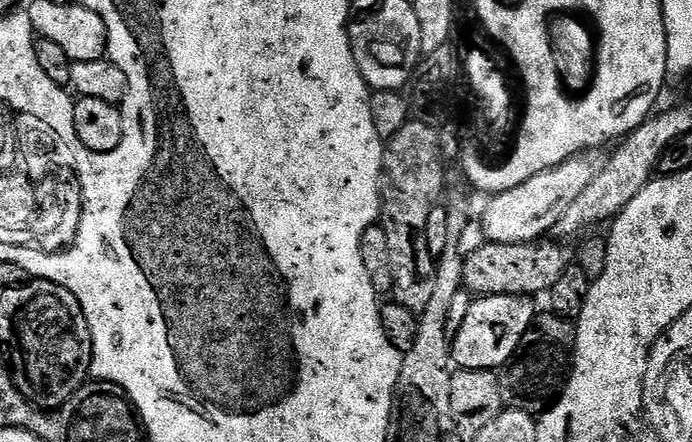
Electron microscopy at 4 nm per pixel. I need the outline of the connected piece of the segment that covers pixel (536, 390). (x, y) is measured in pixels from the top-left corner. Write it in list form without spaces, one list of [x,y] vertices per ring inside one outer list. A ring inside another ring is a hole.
[[[547,314],[529,327],[526,338],[518,346],[507,365],[499,369],[502,402],[508,408],[527,409],[528,404],[551,406],[559,400],[572,370],[572,357],[576,354],[576,330],[571,320]]]

